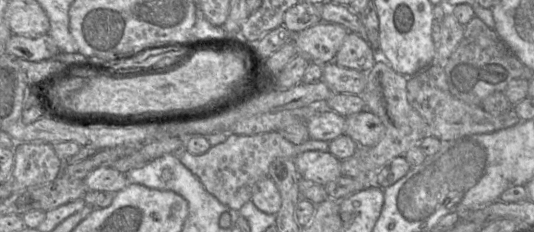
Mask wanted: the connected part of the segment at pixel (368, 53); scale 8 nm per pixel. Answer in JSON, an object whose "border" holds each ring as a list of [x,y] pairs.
{"border":[[[349,32],[334,62],[345,68],[369,72],[378,60],[379,53],[371,47],[367,40],[356,33]]]}

